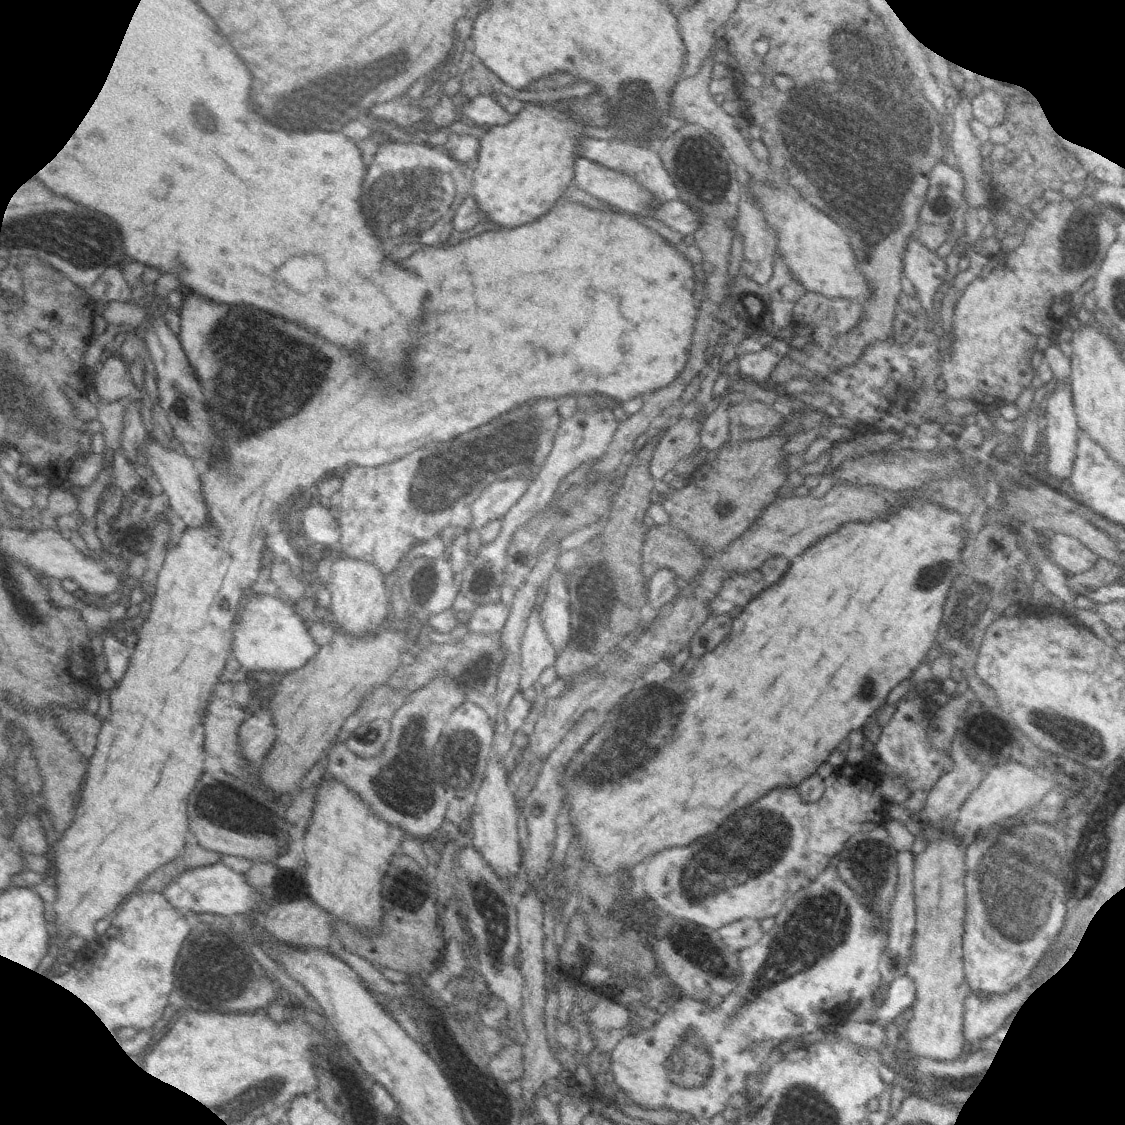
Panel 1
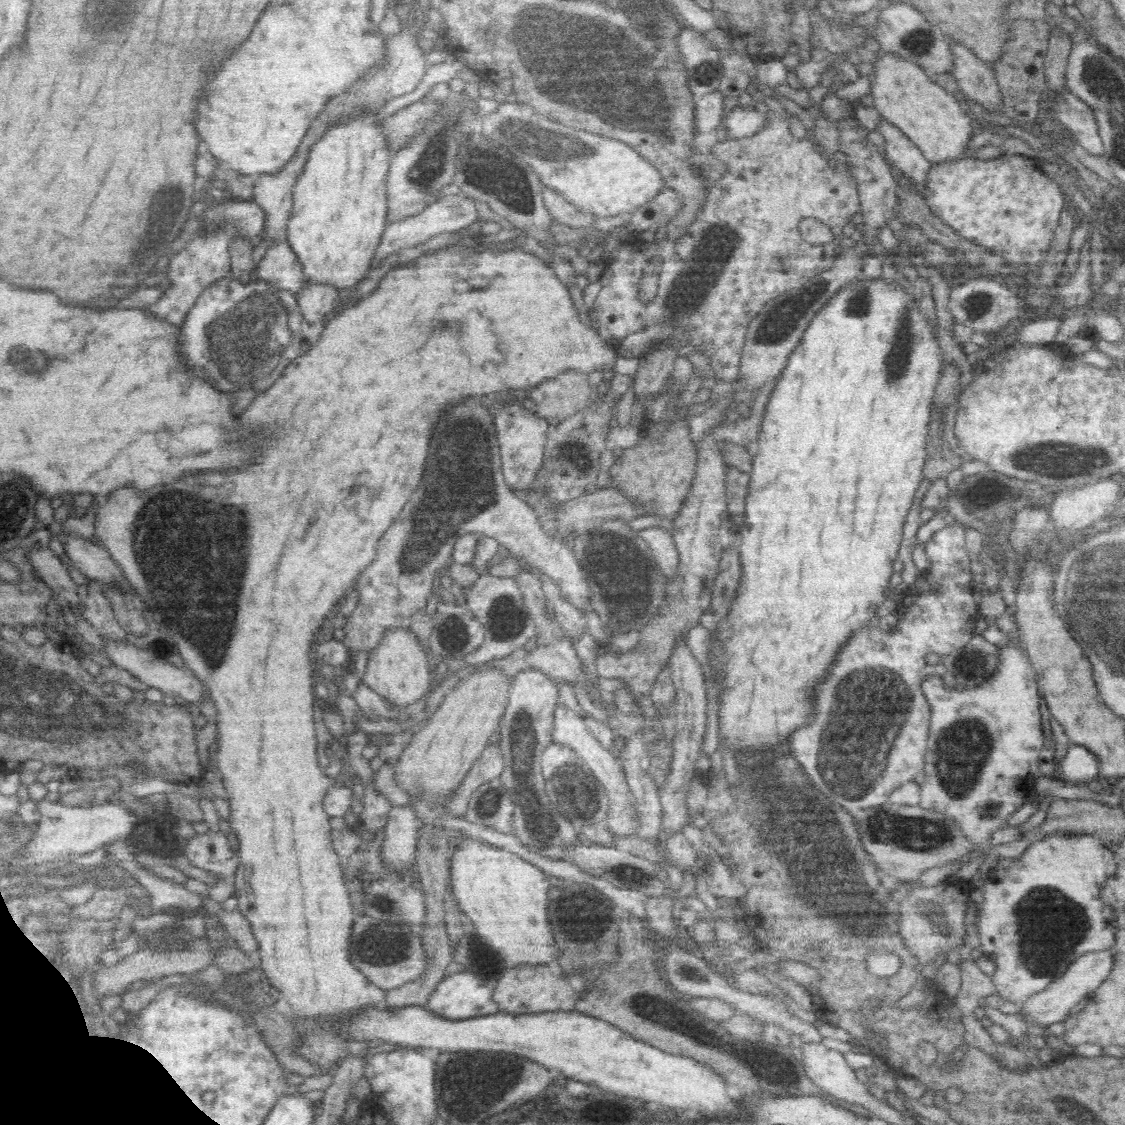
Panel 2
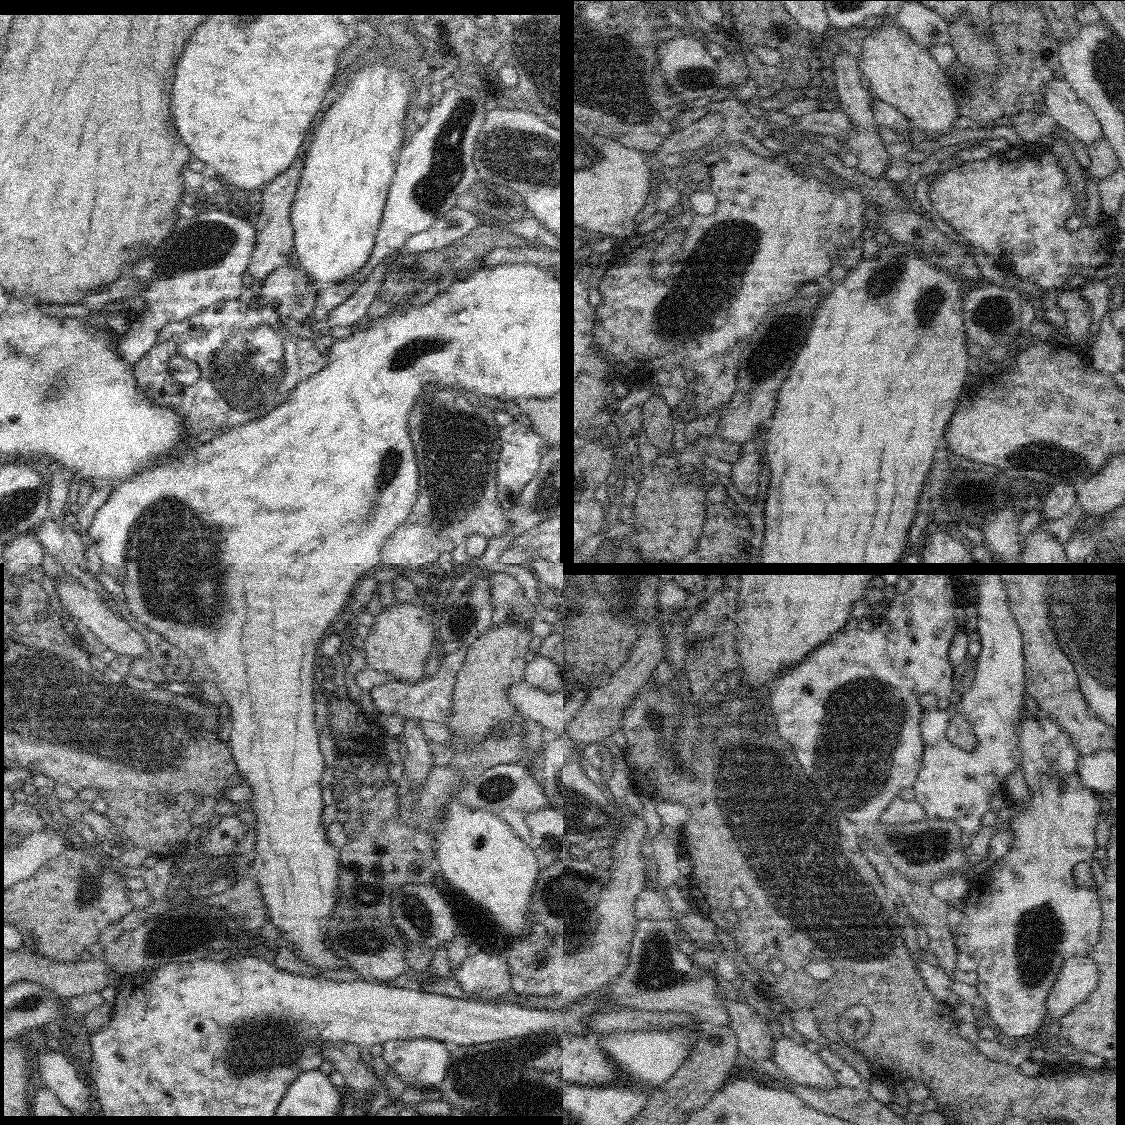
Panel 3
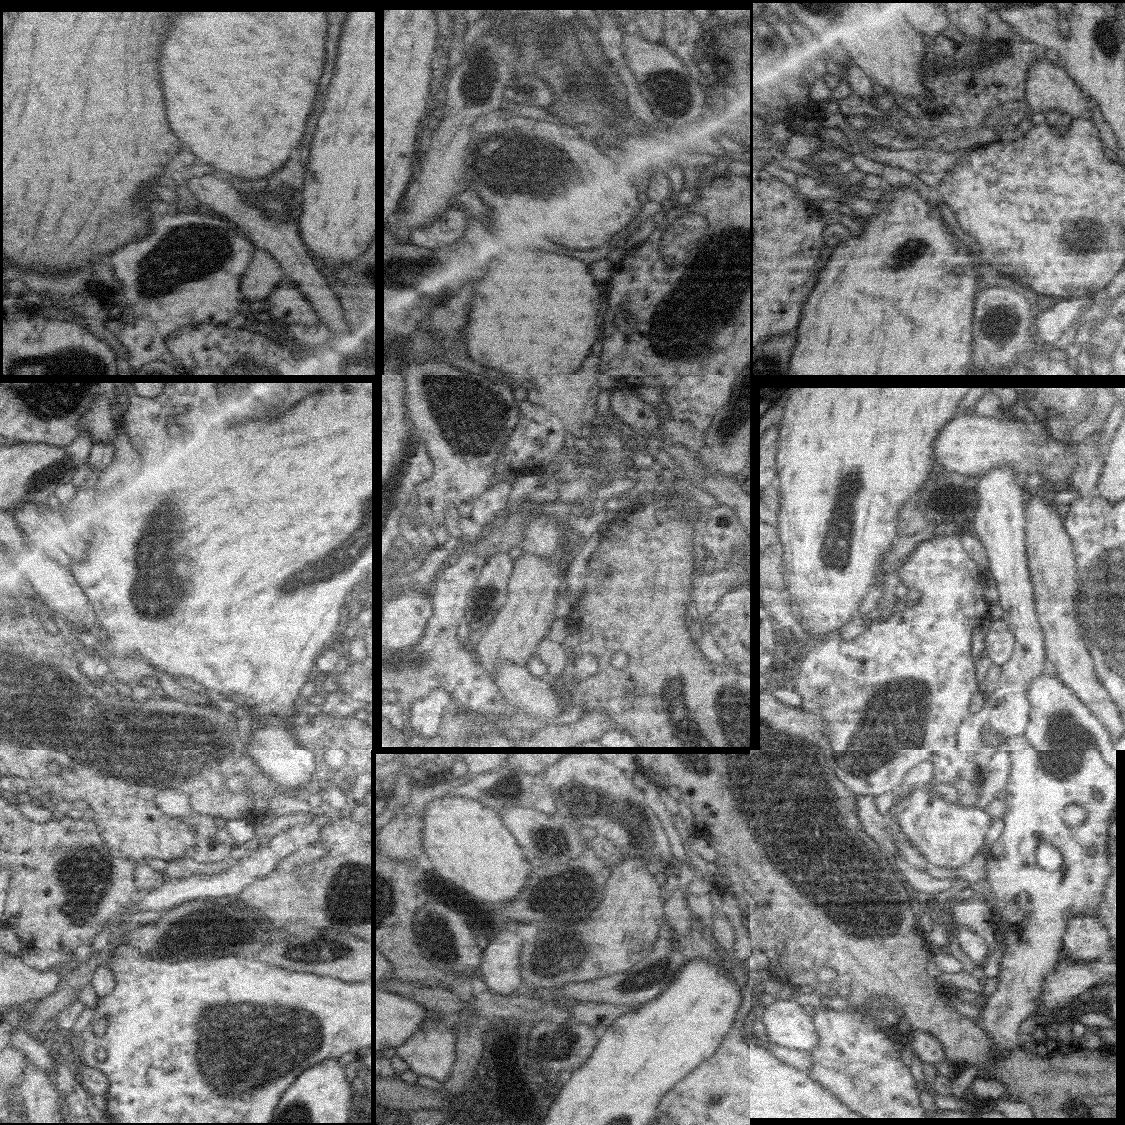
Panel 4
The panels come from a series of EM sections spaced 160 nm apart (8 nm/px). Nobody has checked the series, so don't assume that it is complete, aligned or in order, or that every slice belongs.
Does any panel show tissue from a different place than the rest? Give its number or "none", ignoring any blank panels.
none

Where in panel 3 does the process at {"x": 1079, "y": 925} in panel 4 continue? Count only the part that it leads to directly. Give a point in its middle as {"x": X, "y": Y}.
{"x": 1077, "y": 978}

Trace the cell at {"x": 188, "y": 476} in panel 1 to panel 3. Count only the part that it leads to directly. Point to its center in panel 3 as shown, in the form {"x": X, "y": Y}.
{"x": 85, "y": 606}

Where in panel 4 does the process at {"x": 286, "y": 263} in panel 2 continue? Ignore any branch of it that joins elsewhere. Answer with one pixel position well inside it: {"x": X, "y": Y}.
{"x": 286, "y": 304}

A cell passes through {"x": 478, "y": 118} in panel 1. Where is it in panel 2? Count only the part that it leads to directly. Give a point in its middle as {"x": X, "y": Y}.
{"x": 205, "y": 259}

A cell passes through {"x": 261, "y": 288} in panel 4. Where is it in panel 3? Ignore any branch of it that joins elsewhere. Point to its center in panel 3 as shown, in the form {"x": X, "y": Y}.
{"x": 275, "y": 242}

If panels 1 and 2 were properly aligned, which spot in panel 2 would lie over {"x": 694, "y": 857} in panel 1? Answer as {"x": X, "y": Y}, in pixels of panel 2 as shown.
{"x": 824, "y": 751}

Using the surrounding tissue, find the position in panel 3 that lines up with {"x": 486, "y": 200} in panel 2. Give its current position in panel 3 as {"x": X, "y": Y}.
{"x": 483, "y": 214}

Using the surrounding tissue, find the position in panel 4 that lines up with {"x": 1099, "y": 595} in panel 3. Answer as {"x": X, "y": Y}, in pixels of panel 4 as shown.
{"x": 1124, "y": 592}

